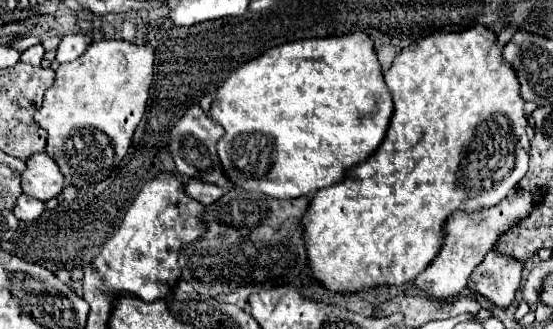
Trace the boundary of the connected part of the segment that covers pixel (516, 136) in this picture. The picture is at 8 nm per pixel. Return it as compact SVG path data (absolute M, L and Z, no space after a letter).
M473 26L473 30L463 30L457 34L433 34L429 38L419 40L417 44L403 48L401 54L395 58L393 66L385 72L385 82L391 90L393 104L395 104L395 112L393 112L385 140L381 142L381 146L369 160L347 170L347 176L343 182L333 184L329 188L321 188L313 196L309 210L303 218L305 244L307 244L309 264L313 268L313 278L319 280L321 284L325 284L331 292L357 292L357 290L365 290L365 288L373 288L373 286L401 286L401 284L417 278L417 274L421 274L421 270L425 270L425 266L429 266L429 262L439 254L439 250L443 246L445 218L449 214L453 214L459 208L467 210L467 212L475 212L481 208L495 206L497 202L501 202L505 196L509 196L517 188L517 182L525 176L525 172L529 168L527 116L525 116L523 98L519 92L519 78L517 78L515 70L505 62L503 46L497 44L497 36L489 28Z

